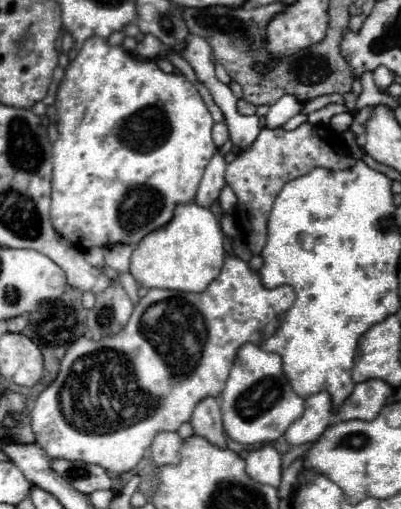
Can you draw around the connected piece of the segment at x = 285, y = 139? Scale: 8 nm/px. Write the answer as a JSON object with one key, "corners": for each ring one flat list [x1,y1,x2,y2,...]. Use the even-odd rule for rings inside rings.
{"corners":[[308,122,300,124,296,130,270,130,262,128,260,136,256,138,250,150,240,152,234,162,226,168,226,182,237,196,238,220,242,222,242,232,248,242,252,254,260,254,262,246,266,244,266,222,276,198,276,192,288,180,308,174,312,168,328,168,328,170,348,170,354,166,356,160,350,156,346,144,342,142,340,134,334,132,330,126,312,126]]}

